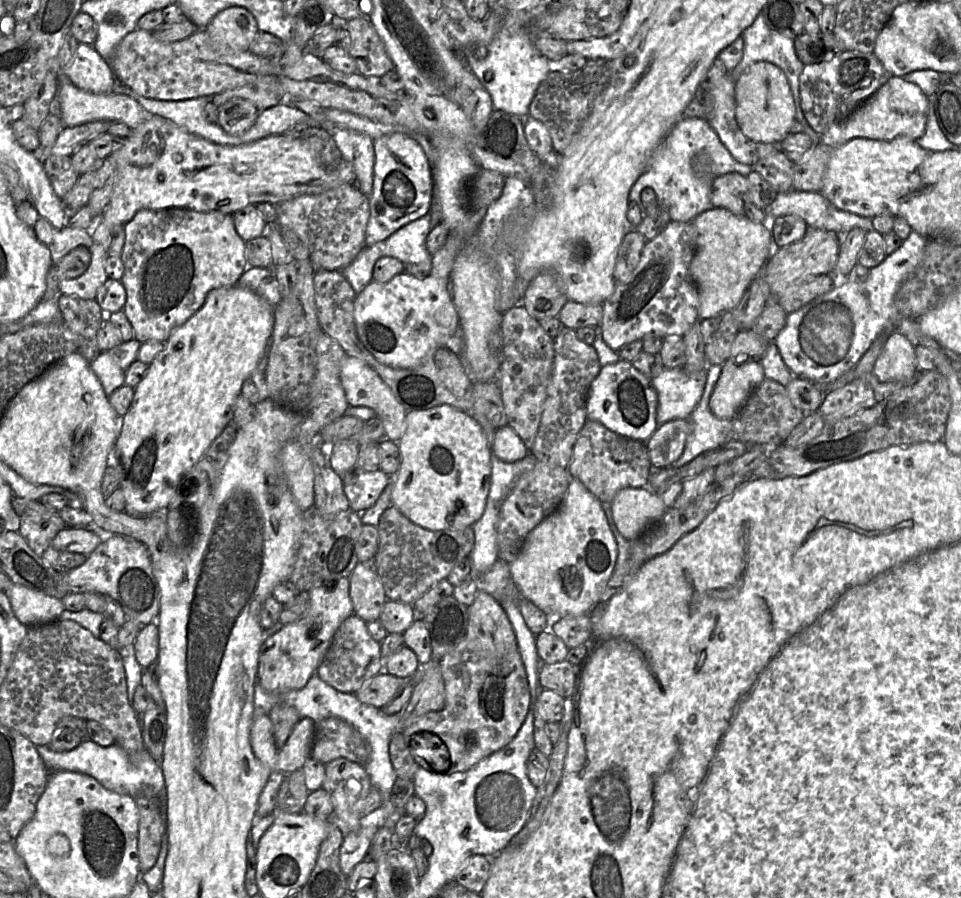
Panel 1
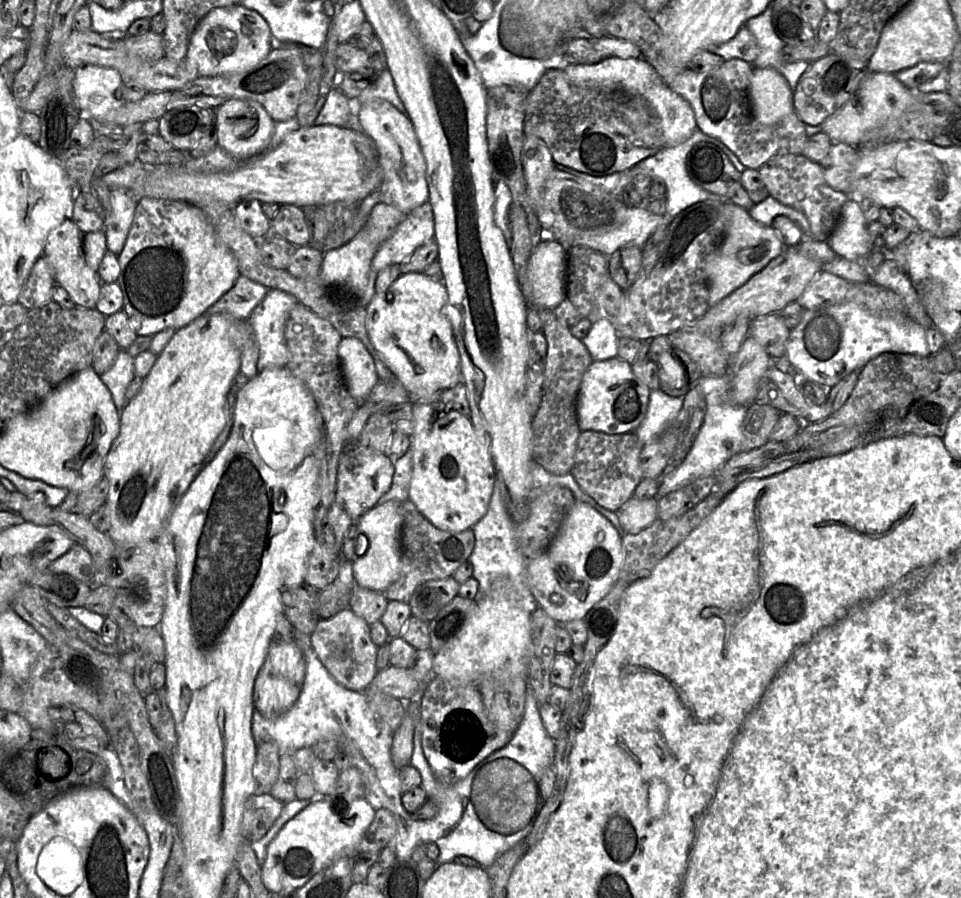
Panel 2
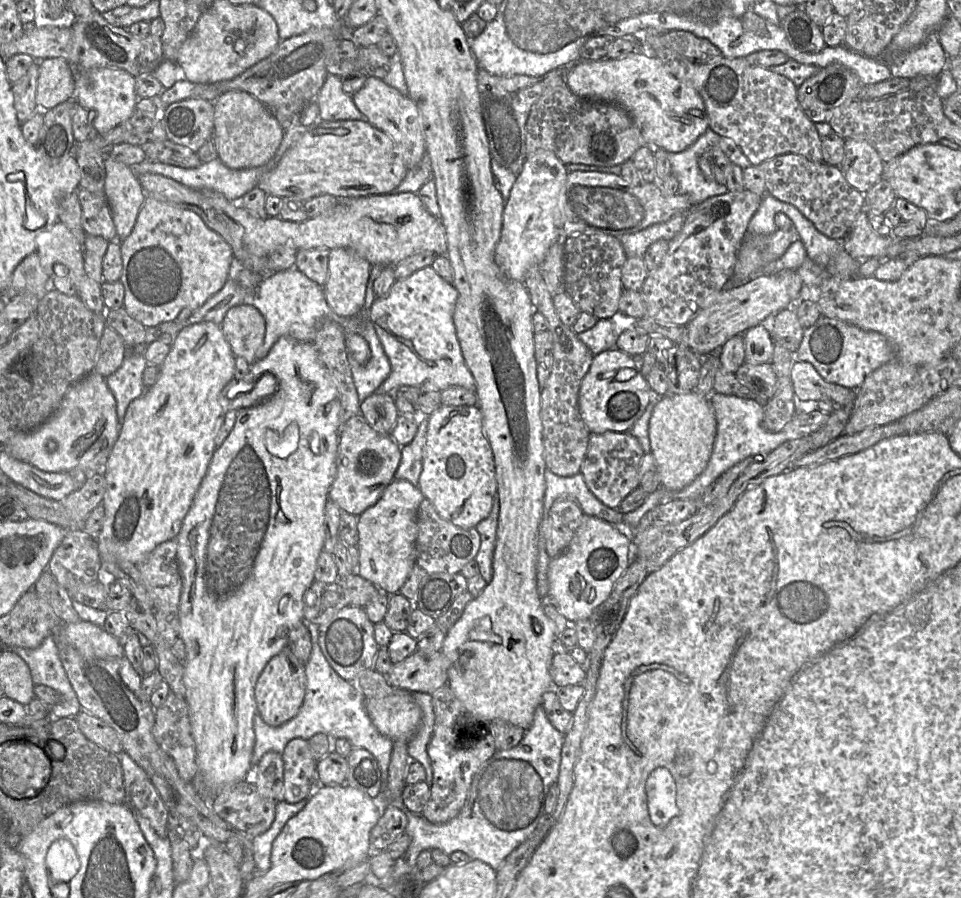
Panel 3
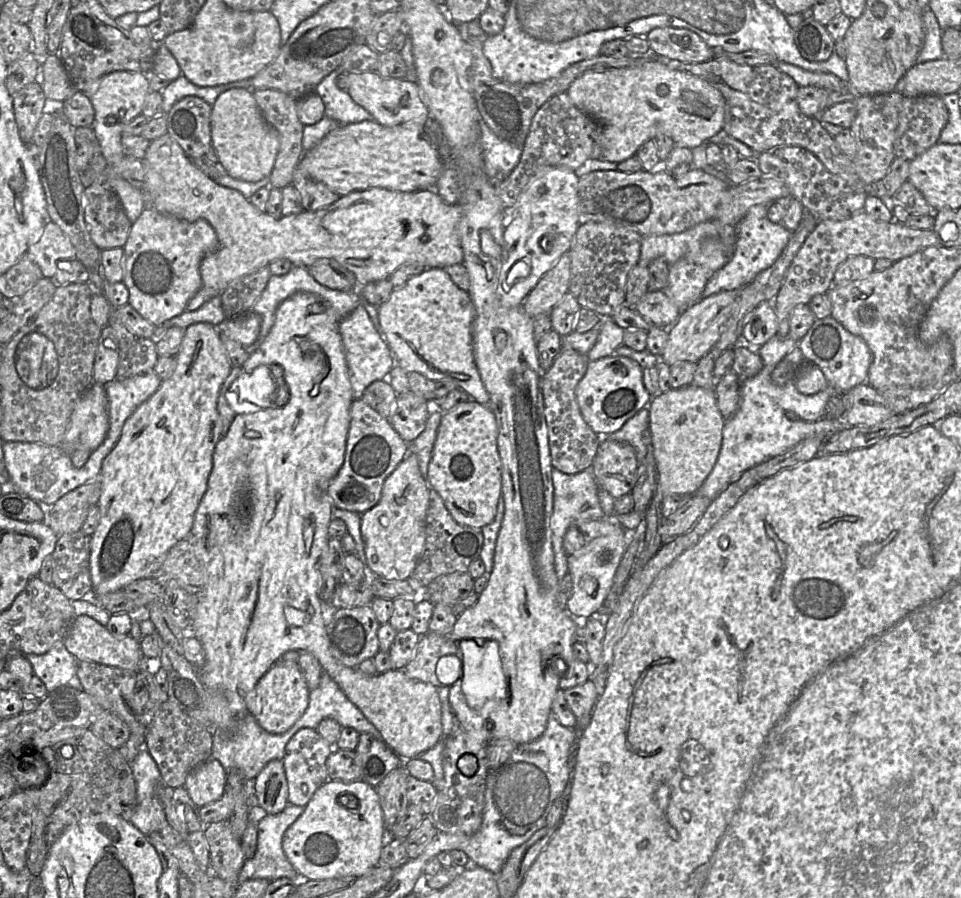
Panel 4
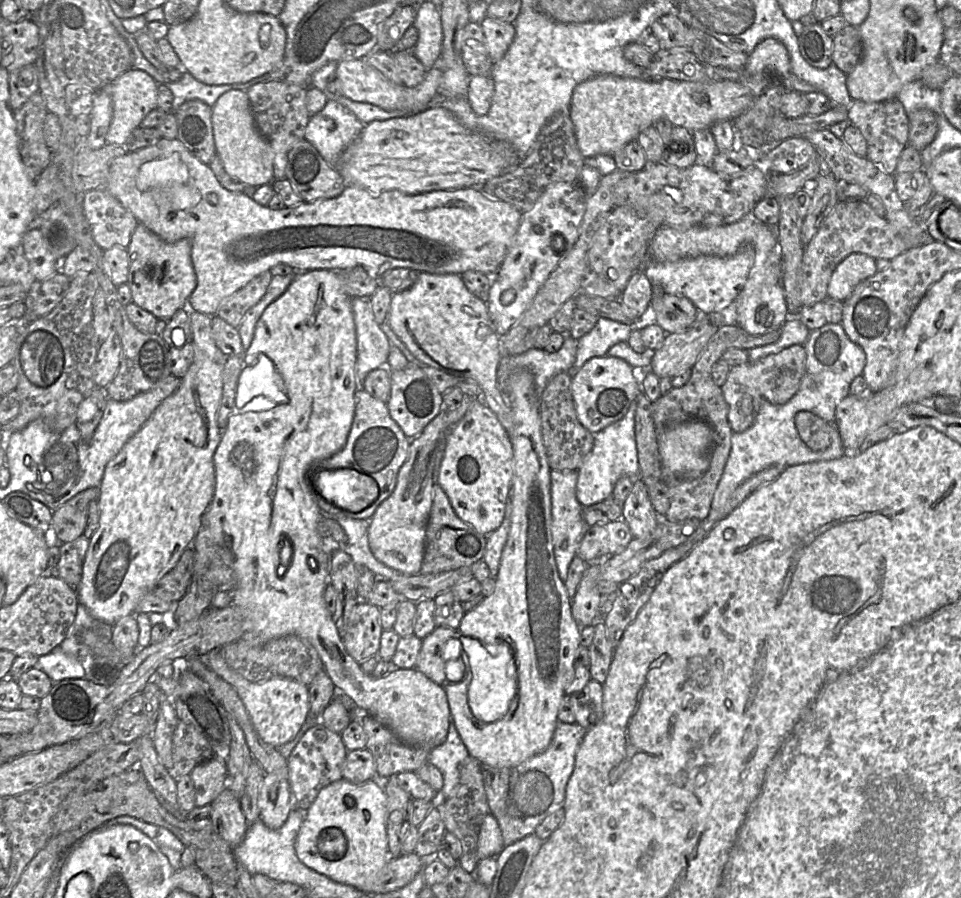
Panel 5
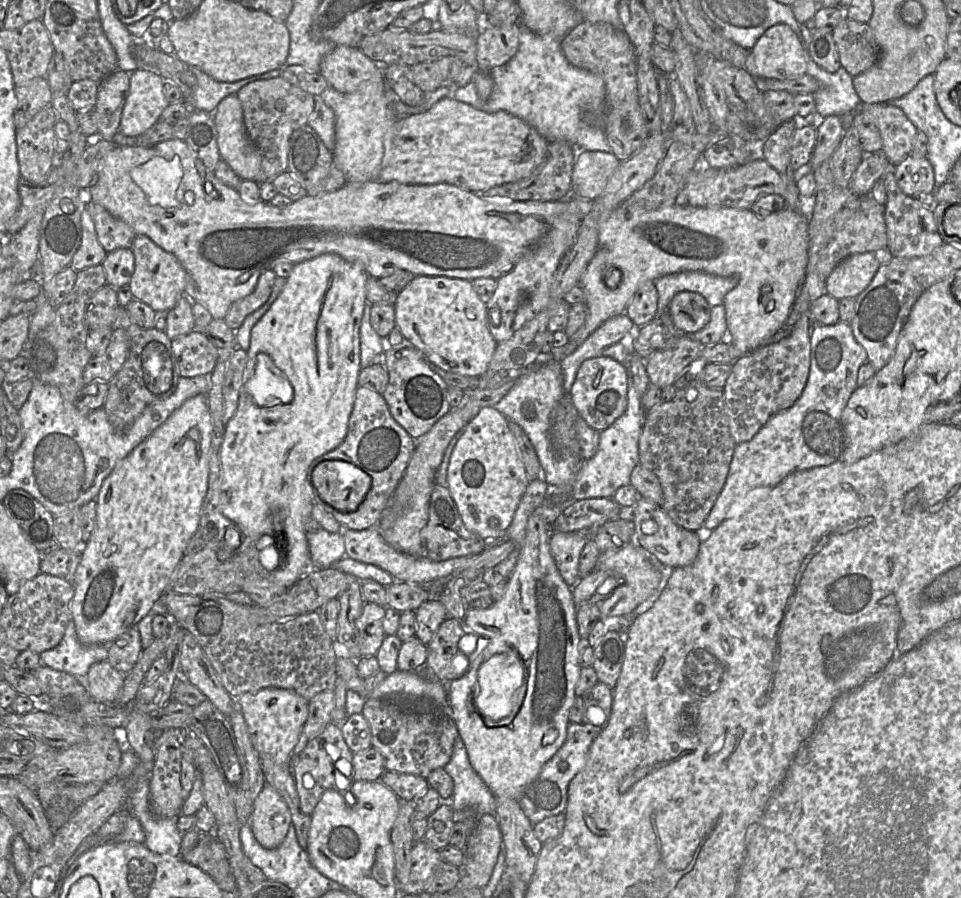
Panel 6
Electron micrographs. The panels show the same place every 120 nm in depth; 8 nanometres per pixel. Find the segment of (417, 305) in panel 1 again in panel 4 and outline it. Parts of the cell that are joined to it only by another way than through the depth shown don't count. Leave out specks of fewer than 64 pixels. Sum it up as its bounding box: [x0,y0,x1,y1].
[377,268,490,406]

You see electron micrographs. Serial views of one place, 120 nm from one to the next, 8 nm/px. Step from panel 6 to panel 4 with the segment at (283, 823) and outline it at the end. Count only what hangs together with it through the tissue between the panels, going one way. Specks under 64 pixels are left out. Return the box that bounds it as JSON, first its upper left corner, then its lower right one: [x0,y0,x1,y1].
[253,760,289,814]

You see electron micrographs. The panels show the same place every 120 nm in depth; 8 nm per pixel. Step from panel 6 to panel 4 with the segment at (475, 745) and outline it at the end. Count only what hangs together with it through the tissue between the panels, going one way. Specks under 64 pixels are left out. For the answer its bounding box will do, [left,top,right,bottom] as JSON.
[446,168,576,745]

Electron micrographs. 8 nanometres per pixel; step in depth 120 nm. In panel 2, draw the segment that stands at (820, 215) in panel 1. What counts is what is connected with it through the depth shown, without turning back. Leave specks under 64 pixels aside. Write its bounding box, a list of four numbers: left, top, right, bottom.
[747,195,811,239]

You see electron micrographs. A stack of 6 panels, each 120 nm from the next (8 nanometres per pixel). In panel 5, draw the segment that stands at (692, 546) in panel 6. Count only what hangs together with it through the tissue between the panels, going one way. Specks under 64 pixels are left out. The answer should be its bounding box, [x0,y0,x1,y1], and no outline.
[623,477,658,539]

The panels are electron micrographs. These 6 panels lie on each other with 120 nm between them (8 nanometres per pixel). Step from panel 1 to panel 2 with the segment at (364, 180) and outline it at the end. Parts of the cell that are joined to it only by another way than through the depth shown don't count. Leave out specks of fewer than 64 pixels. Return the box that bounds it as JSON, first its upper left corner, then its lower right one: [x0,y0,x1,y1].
[313,86,364,132]

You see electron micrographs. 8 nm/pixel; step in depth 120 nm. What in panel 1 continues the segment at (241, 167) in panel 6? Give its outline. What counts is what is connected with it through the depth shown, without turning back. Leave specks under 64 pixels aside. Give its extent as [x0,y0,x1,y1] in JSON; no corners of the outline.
[218,98,259,135]

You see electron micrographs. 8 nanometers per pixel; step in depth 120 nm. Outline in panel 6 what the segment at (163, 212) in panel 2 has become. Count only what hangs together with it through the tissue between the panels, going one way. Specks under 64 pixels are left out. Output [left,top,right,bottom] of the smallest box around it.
[128,234,187,312]

